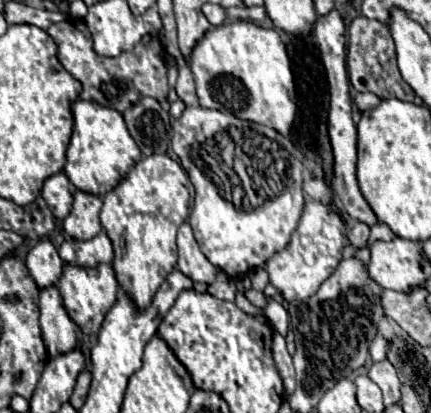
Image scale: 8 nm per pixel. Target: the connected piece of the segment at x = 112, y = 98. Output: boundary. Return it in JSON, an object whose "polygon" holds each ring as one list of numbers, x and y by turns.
{"polygon":[[70,20,58,22,46,30,58,46,60,64,82,84,80,98,94,100,102,106,124,112,128,106,138,102,144,96,152,96,160,100,162,108,170,108,168,102,168,80,164,66,164,50,156,36,144,36,134,50,120,54,118,58,102,58,92,48,92,38,84,26,78,26]]}

